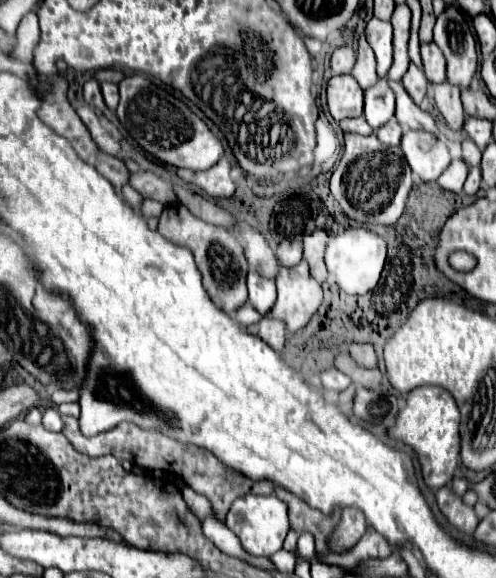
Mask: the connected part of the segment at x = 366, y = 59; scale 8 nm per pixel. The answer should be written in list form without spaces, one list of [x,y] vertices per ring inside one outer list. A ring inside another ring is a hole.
[[[364,33],[360,35],[360,41],[358,41],[358,57],[356,57],[356,65],[352,69],[352,77],[360,83],[362,89],[368,89],[378,81],[376,57],[374,57],[374,51],[370,49],[370,45],[366,43]]]

